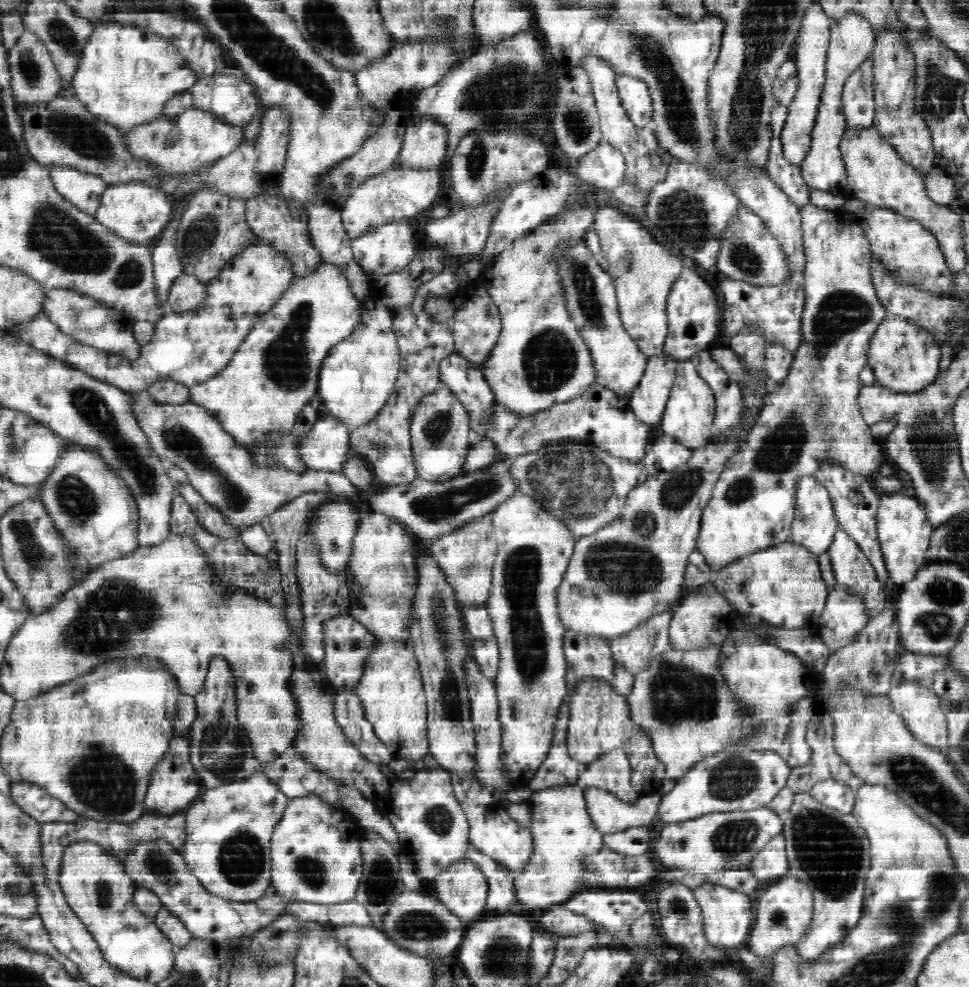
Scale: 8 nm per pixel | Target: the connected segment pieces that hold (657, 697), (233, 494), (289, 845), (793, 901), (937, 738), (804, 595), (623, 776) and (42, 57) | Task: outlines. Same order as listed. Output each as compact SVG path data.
M704 646L700 651L682 651L670 649L657 656L647 669L635 675L632 692L625 698L631 711L632 723L638 724L651 738L652 748L658 760L664 763L664 780L660 793L669 794L676 786L680 777L704 758L719 753L726 746L736 745L752 732L744 732L748 728L740 722L739 704L726 687L726 681L720 673L720 647Z
M140 390L130 392L132 410L136 415L138 425L148 436L149 444L155 454L167 465L174 464L187 472L189 483L201 494L203 500L211 504L225 518L225 523L233 526L241 533L244 528L260 523L264 516L277 514L279 507L301 494L329 491L332 494L362 497L363 490L354 486L343 472L328 472L326 470L307 469L306 472L296 472L280 467L263 467L253 461L252 456L242 446L236 444L235 438L228 434L218 419L207 410L188 400L178 406L170 406L151 398L149 391Z
M319 796L290 799L271 838L272 890L287 900L290 898L316 904L340 904L352 900L363 877L363 832L350 831L346 820L346 811L324 803Z
M783 875L780 877L778 884L776 884L775 880L774 886L766 888L764 894L755 902L754 913L756 920L754 919L752 930L746 942L748 950L751 950L754 954L761 957L772 957L776 954L776 950L780 950L780 948L784 948L784 946L795 947L806 935L808 927L810 926L813 917L813 904L813 891L807 883L791 875Z
M901 680L900 684L892 686L888 696L893 710L906 722L908 731L912 732L920 742L948 753L946 708L944 701L938 695L916 680Z
M788 540L782 544L747 554L739 559L738 570L736 570L736 561L731 562L728 566L713 571L710 580L717 592L729 602L737 614L749 614L755 618L762 618L769 624L788 629L815 629L817 627L829 590L827 583L821 577L819 559L816 555L804 546Z
M612 749L599 760L585 765L585 769L576 779L576 786L582 790L606 790L628 804L636 804L640 798L632 789L631 768L622 749Z
M25 30L9 50L7 55L11 72L11 87L14 90L15 101L18 102L20 112L32 104L50 102L56 98L56 94L62 90L65 84L56 70L56 65L49 50L43 44L42 38L35 34L35 31Z

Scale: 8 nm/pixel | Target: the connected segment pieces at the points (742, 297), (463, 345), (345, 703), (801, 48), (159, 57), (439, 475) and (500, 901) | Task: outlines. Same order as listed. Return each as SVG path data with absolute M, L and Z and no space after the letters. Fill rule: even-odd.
M788 278L780 286L756 286L741 280L724 279L720 285L724 322L721 327L723 336L732 338L744 326L759 326L767 344L781 344L786 350L794 352L803 341L801 322L804 314L805 289Z
M483 287L466 294L464 306L460 306L456 318L452 320L450 325L455 340L455 352L482 370L501 333L501 317L488 291Z
M338 690L335 698L334 717L336 723L344 728L344 734L354 743L368 762L388 764L393 751L384 744L365 716L360 698L352 691Z
M817 1L808 6L804 12L804 20L801 22L793 48L793 59L797 66L799 85L793 101L787 106L788 116L783 131L781 142L783 143L783 155L788 162L801 166L804 156L808 154L813 126L816 122L816 114L820 106L820 98L825 83L825 68L829 47L831 24L823 7Z
M104 22L96 25L87 38L69 86L89 113L127 132L133 126L146 125L162 116L167 102L175 94L191 89L197 79L196 73L168 39L136 25Z
M440 384L432 394L421 398L410 425L411 449L418 476L442 482L464 474L463 466L474 442L469 412L452 391Z
M470 845L466 859L471 859L487 878L489 891L487 894L486 911L504 912L510 907L516 909L514 881L516 872L495 862L495 859L481 853L475 846Z

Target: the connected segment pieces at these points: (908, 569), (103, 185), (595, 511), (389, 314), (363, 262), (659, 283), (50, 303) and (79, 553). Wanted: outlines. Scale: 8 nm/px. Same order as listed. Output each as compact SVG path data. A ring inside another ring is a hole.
M882 494L875 530L890 582L903 586L914 578L917 570L929 563L925 554L930 546L931 534L935 532L935 527L927 519L926 507L919 498L904 494Z
M52 164L49 168L56 191L76 209L95 216L109 185L100 176L78 171L72 166Z
M588 440L551 441L536 452L517 457L512 463L510 474L515 480L517 490L531 495L536 502L551 511L568 526L576 540L594 534L596 530L616 520L625 505L628 493L648 477L643 462L620 459Z
M376 297L362 301L361 309L360 323L356 324L352 334L348 334L348 338L341 339L340 342L336 342L324 358L324 362L321 363L317 392L331 416L348 425L350 429L369 423L377 416L379 410L387 404L387 400L395 387L401 363L396 331L393 325L393 312Z
M406 220L389 222L369 234L351 240L353 259L373 279L400 272L418 254L416 235Z
M602 206L596 208L596 221L593 227L600 236L602 253L608 261L608 274L616 287L620 319L623 327L631 335L639 349L648 357L663 354L664 341L668 330L667 298L674 282L680 276L688 263L667 244L660 244L629 212L622 207Z
M67 287L47 291L47 298L43 303L45 317L69 337L74 337L76 341L93 346L99 351L118 355L125 362L139 360L141 345L135 341L133 330L136 321L126 314L94 300L87 294L80 294L78 290L68 290Z
M70 442L59 461L56 461L50 476L43 482L42 496L39 498L56 526L64 530L63 538L68 538L68 542L76 546L76 570L80 570L80 582L104 562L130 554L139 547L139 510L135 498L132 498L127 483L98 454L99 452L84 451L79 443Z

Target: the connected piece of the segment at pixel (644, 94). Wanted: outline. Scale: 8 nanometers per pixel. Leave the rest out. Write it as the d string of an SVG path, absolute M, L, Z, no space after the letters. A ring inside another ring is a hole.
M620 74L615 81L629 119L638 129L650 127L653 106L647 83L642 78L632 78L630 74Z

